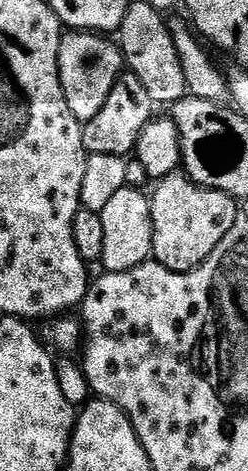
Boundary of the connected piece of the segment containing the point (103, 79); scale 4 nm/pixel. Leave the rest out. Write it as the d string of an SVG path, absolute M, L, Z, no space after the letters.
M89 30L64 33L59 49L59 79L65 100L79 122L86 124L101 112L101 108L105 108L113 84L124 70L123 53L110 37Z

